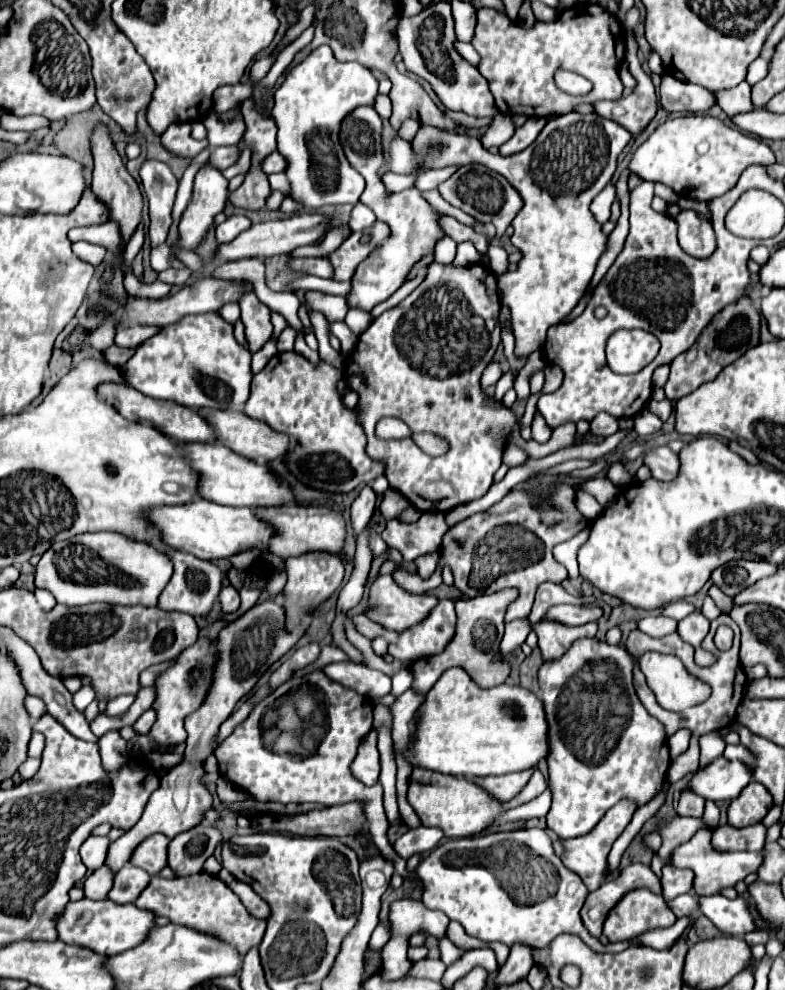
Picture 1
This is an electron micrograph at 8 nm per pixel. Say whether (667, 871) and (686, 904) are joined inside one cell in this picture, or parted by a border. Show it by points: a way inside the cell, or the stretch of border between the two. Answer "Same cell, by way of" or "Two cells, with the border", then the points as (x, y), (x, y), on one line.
Two cells, with the border (665, 900), (672, 900), (672, 898), (677, 898), (682, 894), (693, 892)

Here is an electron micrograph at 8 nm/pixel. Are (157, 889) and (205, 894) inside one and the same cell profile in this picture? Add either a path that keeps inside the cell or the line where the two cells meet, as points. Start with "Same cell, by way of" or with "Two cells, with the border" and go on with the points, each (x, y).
Same cell, by way of (182, 892)

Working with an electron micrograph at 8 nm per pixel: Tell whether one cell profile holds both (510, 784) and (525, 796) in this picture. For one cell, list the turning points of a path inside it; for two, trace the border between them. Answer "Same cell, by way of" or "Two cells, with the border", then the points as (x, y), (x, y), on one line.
Two cells, with the border (467, 777), (470, 782), (486, 791), (489, 797), (495, 798), (498, 802), (506, 803), (525, 789), (536, 768)

